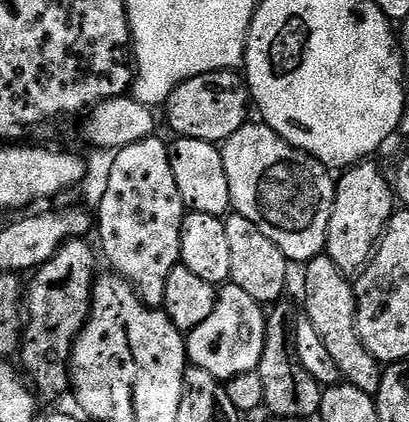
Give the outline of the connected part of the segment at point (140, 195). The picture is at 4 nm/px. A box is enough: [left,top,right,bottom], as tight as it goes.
[97,137,185,308]

